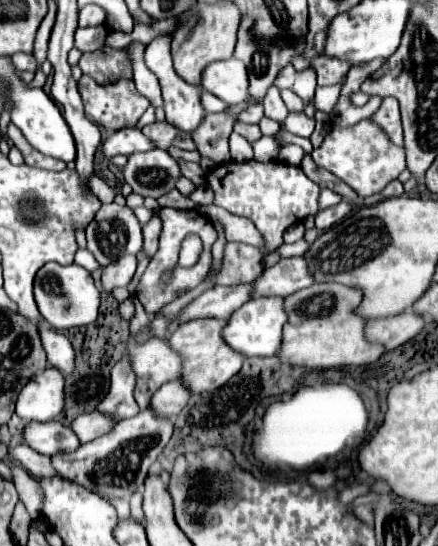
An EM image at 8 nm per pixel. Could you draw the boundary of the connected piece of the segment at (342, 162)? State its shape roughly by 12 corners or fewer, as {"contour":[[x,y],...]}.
{"contour":[[366,119],[332,129],[312,159],[362,199],[406,167]]}

